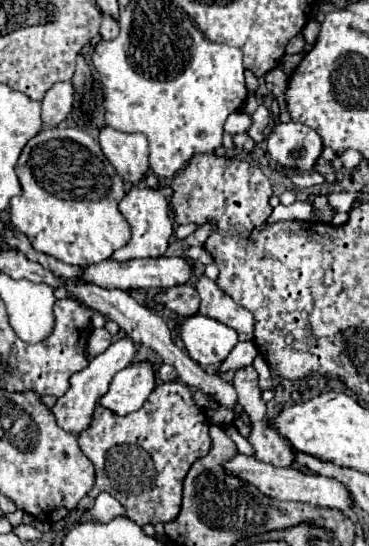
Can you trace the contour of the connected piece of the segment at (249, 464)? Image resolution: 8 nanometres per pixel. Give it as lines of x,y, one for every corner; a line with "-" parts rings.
236,454
234,458
226,460
224,468
226,468
226,472
230,472
230,476
246,480
248,484
254,484
264,496
270,496
276,500
298,500
298,502
308,502
310,506
336,508
336,510
346,510
352,504
350,494
346,492
346,488
340,482
318,476
318,474
304,474
296,468
278,468
278,466
260,462
254,456
246,456
246,454

